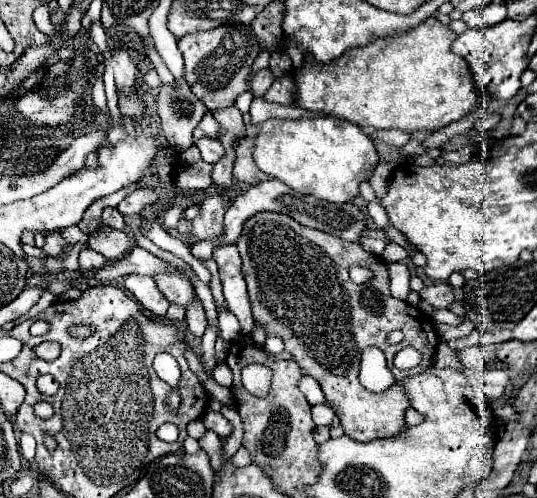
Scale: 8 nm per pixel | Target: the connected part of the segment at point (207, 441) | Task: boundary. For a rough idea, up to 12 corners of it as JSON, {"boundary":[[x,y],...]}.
{"boundary":[[214,431],[198,439],[208,453],[212,469],[218,471],[226,459],[220,455],[222,441]]}

